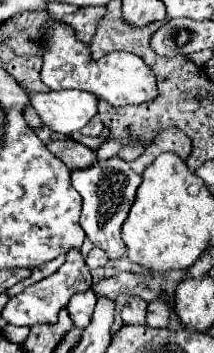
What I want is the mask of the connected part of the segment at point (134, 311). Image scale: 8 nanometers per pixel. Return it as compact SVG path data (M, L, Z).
M131 296L129 302L121 310L121 318L125 324L141 324L143 326L145 318L147 318L147 302L137 296Z

